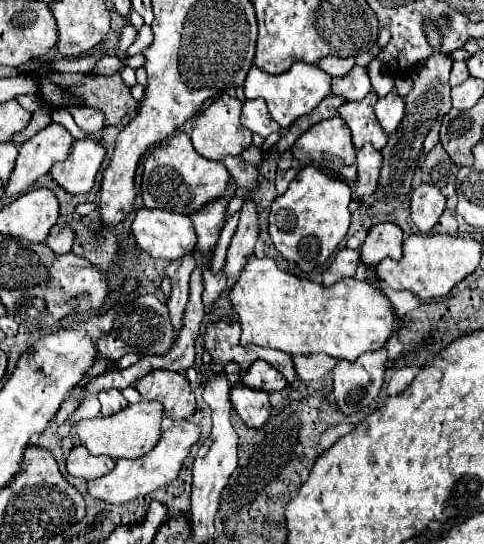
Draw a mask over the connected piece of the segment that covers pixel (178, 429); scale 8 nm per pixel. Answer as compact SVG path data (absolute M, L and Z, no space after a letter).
M189 421L175 423L171 429L163 431L159 443L149 453L145 453L143 457L137 457L137 459L119 459L115 463L113 471L89 481L87 483L89 493L107 503L129 503L137 497L143 497L143 495L159 489L161 485L171 483L179 475L179 469L183 467L183 461L189 455L189 449L199 441L199 437L201 437L201 429L197 425L193 425Z

